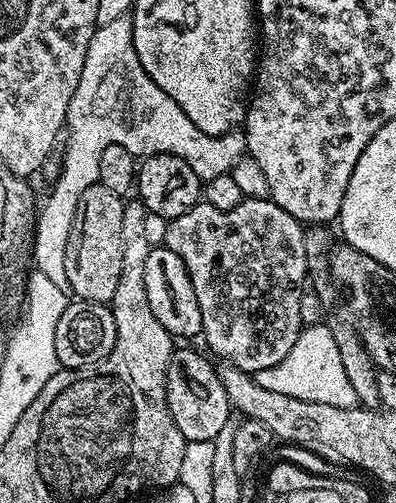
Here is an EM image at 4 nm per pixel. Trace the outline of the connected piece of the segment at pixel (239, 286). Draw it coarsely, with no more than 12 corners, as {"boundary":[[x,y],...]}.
{"boundary":[[266,198],[171,219],[202,338],[250,375],[298,340],[305,227]]}

